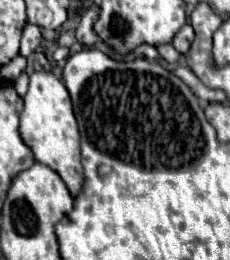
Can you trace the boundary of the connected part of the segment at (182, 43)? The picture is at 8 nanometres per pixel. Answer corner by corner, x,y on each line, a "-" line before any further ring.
185,24
185,26
175,34
175,38
171,40
173,48
175,48
177,52
181,52
181,54
185,54
185,52
189,50
191,42
193,42
193,28
191,28
189,24

